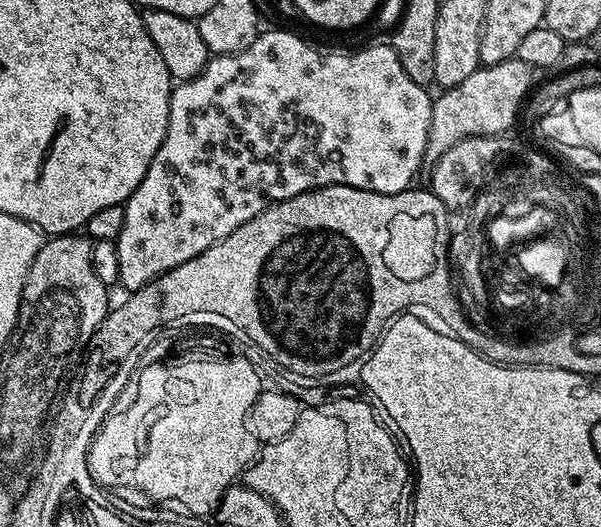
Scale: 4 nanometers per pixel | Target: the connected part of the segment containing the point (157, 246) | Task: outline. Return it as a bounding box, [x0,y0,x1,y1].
[116,31,434,293]

